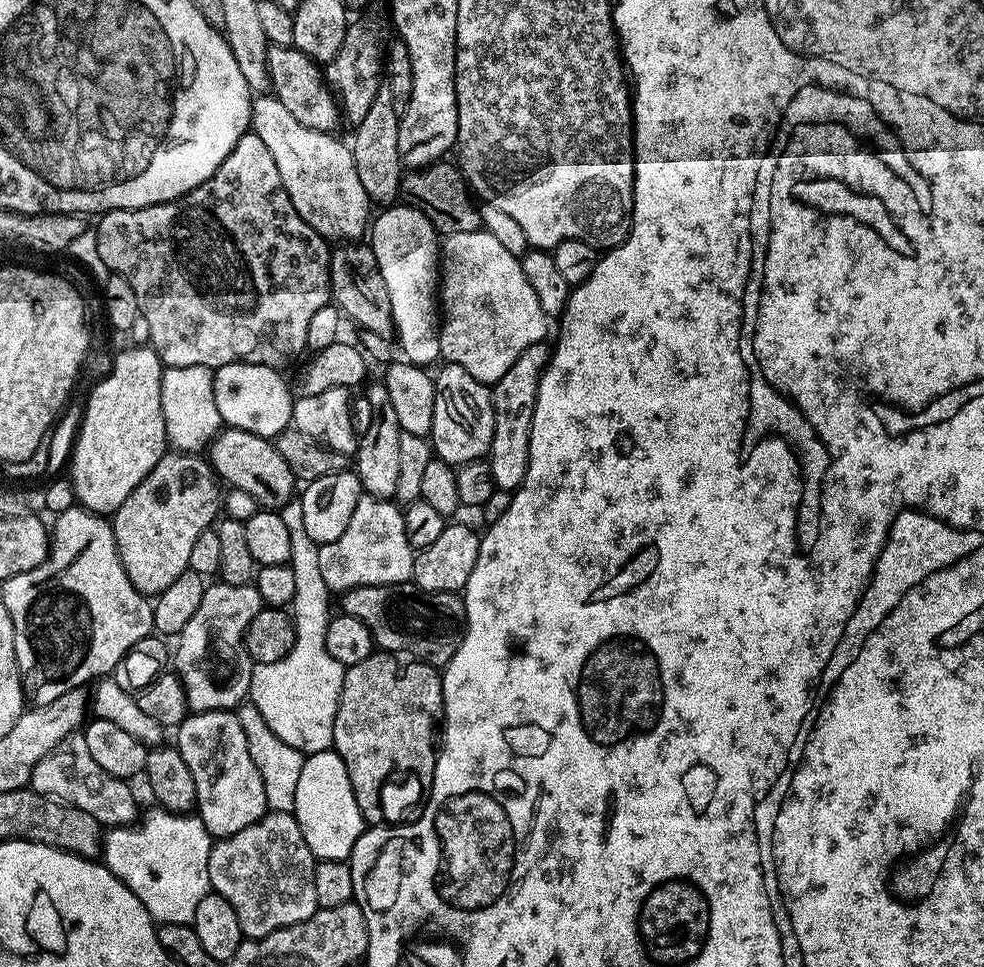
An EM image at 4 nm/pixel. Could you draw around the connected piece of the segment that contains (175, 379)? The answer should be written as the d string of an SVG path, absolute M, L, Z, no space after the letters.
M178 366L164 368L162 374L162 418L166 422L169 445L175 450L196 454L203 451L220 431L223 420L218 414L218 406L214 403L213 369L206 366Z

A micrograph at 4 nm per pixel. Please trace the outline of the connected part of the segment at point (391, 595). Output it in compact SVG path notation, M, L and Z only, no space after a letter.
M411 582L379 584L351 588L339 600L339 611L358 618L358 622L370 630L373 645L385 652L407 654L426 664L443 666L454 658L464 637L466 606L463 595L455 592L423 592Z

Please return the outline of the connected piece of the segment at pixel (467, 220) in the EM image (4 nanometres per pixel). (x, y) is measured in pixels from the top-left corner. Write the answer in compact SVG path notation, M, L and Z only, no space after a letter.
M437 162L427 168L408 170L400 178L399 203L416 208L436 227L437 233L481 231L480 209L459 167L455 163Z

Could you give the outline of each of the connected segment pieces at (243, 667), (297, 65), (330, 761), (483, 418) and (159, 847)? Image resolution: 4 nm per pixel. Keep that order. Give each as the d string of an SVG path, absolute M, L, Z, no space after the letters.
M212 583L205 587L198 610L194 610L190 622L182 626L174 640L174 671L186 690L192 712L232 710L245 703L254 662L244 645L244 635L250 622L254 622L254 614L265 607L255 583L242 586Z
M271 45L268 50L268 82L277 100L302 122L319 132L332 132L336 123L341 123L340 105L328 84L324 81L321 65L315 64L306 54L296 48Z
M335 750L314 752L305 759L302 774L298 777L298 790L294 790L292 815L298 826L302 826L302 838L306 838L306 846L310 846L317 861L347 861L351 857L366 825L358 810L358 802L354 802L346 762L342 762Z
M445 363L440 373L435 373L436 393L434 394L434 418L430 433L430 443L435 459L444 460L447 464L459 466L475 460L484 460L488 455L494 438L494 406L489 385L478 382L462 366Z
M159 806L153 807L153 812L148 812L139 817L135 824L127 826L112 826L103 833L102 836L102 863L104 867L112 871L124 883L134 895L138 898L138 902L142 902L142 906L146 906L146 910L152 916L153 921L157 925L162 924L191 924L194 918L194 910L198 910L198 902L202 902L202 898L206 898L206 894L211 889L210 882L210 850L214 843L214 838L206 830L206 826L200 821L199 815L196 814L181 814L178 812L169 812L166 808Z

